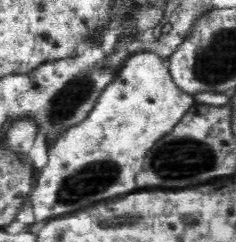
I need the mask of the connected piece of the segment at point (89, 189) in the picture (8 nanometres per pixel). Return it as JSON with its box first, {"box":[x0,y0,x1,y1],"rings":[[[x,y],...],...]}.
{"box":[29,53,195,221],"rings":[[[134,53],[116,71],[116,77],[98,97],[92,111],[82,123],[60,132],[54,143],[48,147],[49,160],[40,170],[36,187],[32,190],[29,201],[34,205],[36,221],[44,221],[56,215],[74,213],[86,207],[92,207],[110,195],[138,191],[137,177],[142,173],[143,157],[151,147],[182,119],[195,102],[192,94],[180,90],[170,75],[170,68],[162,58],[154,53]]]}

